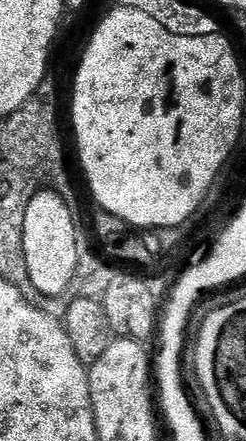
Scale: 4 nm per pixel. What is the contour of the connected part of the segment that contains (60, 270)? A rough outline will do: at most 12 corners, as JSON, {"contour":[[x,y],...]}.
{"contour":[[50,188],[24,215],[32,287],[60,295],[76,281],[75,210]]}

